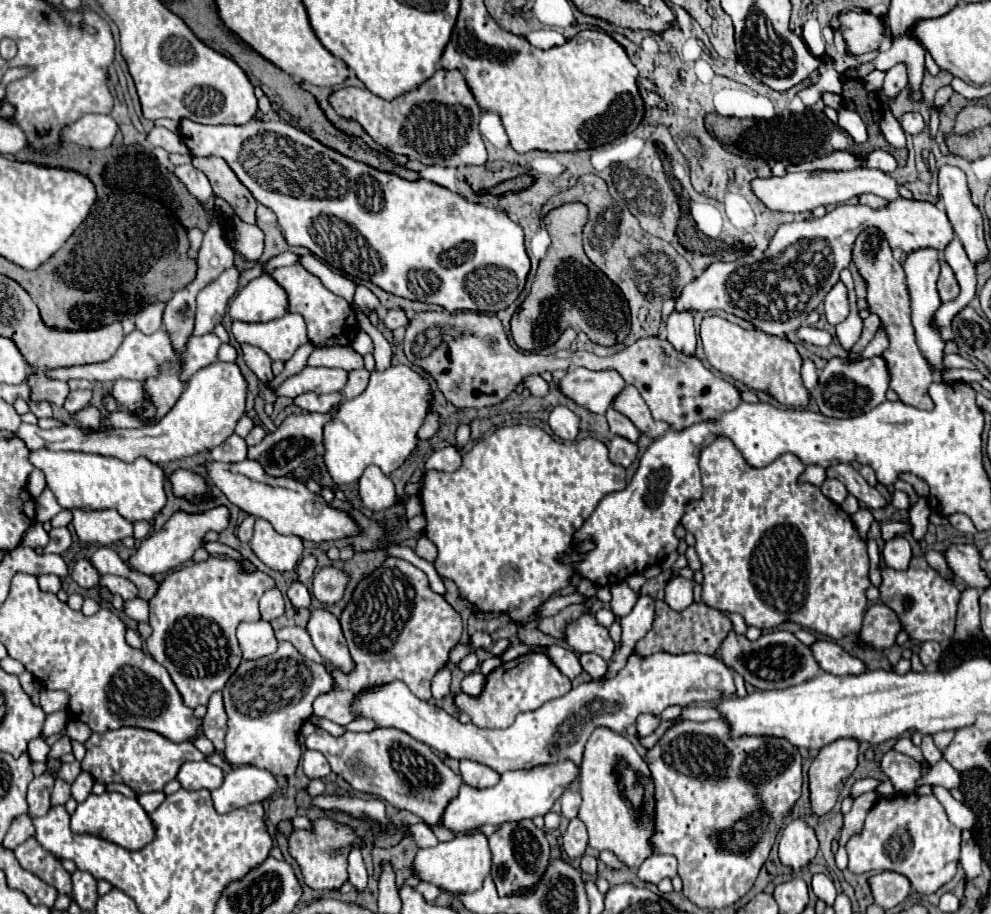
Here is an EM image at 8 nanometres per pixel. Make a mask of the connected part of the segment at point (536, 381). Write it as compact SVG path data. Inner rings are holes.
M536 375L536 377L524 377L522 385L524 385L532 395L546 395L548 389L550 389L550 385L548 385L540 375Z

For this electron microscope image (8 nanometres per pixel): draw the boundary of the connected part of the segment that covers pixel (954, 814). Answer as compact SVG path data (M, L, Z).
M932 785L932 793L938 797L938 801L944 805L946 813L948 813L948 819L958 827L958 829L972 829L974 825L974 813L962 805L960 801L956 801L948 789L940 787L940 785Z

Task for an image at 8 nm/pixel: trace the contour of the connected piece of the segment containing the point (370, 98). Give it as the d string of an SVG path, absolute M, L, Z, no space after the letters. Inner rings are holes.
M440 67L418 89L392 101L384 101L360 87L342 87L330 93L328 101L342 119L358 121L364 131L390 153L440 167L486 163L486 147L478 131L482 109L458 69L450 71Z

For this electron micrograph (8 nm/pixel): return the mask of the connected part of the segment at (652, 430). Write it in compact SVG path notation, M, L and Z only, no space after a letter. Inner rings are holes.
M626 385L612 401L612 407L616 411L620 411L622 415L626 415L638 429L640 433L656 439L660 437L664 431L668 431L668 423L664 421L656 421L652 419L652 413L648 409L648 405L644 403L642 395L638 393L638 389L634 385Z

